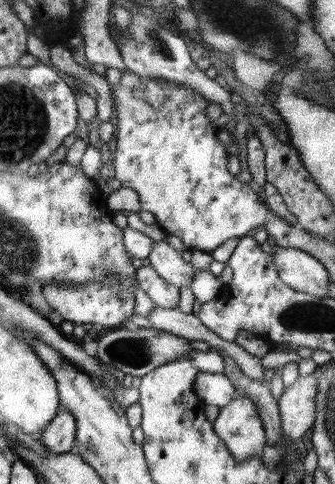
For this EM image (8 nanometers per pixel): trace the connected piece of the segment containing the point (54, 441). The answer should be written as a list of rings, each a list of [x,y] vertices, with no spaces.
[[[60,408],[49,426],[41,431],[41,443],[49,451],[70,452],[76,435],[76,420],[67,410]]]

